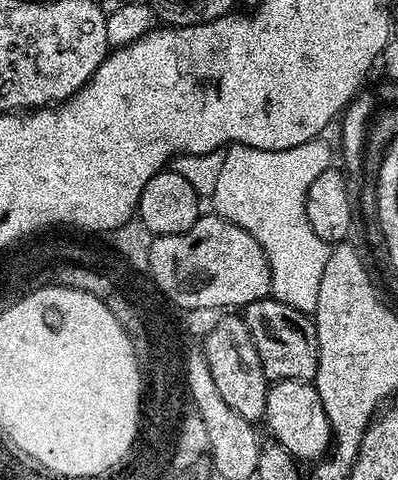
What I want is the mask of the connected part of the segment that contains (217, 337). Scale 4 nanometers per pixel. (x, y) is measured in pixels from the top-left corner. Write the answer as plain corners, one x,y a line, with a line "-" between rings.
224,314
221,316
224,317
209,330
208,337
204,340
205,353
203,352
203,355
214,378
214,386
218,386
218,394
222,394
230,410
234,410
247,420
263,421
270,381
262,370
262,358
258,358
254,338
250,334
243,315

